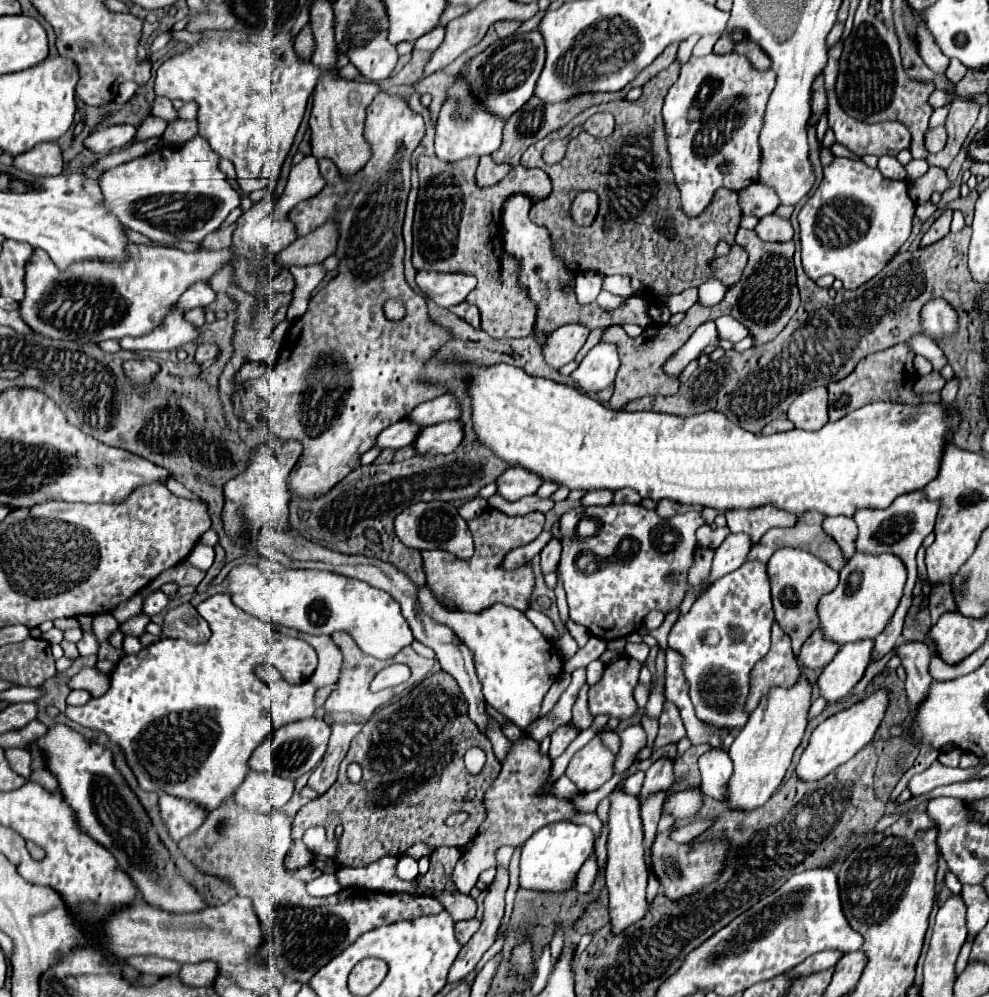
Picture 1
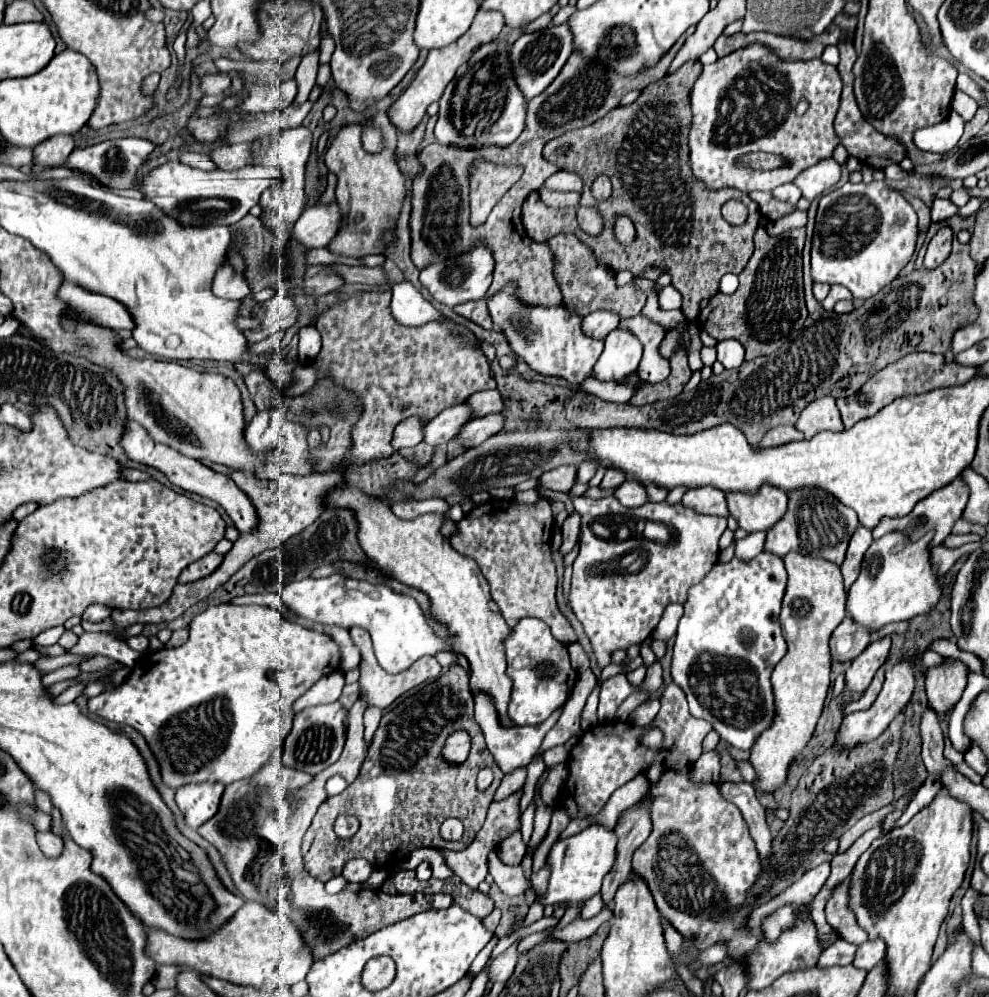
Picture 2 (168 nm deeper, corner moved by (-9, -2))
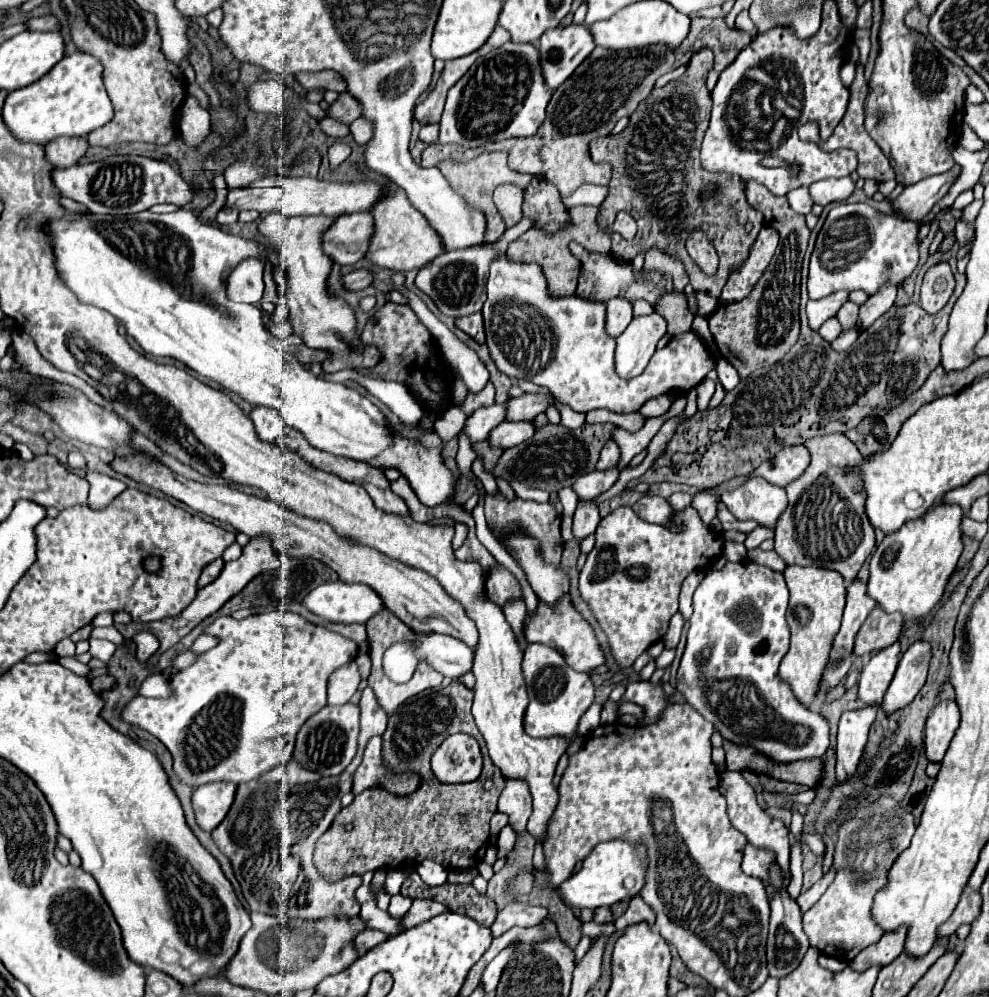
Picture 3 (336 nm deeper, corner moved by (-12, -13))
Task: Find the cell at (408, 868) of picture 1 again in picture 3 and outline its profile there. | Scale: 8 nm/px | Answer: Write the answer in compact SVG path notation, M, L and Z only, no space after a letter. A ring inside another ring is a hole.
M424 860L418 864L418 874L420 878L428 884L428 886L438 886L440 882L446 882L446 876L448 876L448 870L432 860Z

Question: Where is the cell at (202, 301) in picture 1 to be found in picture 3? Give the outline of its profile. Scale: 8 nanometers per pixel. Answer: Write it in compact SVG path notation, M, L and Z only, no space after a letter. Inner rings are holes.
M254 258L242 260L228 276L226 296L232 302L246 302L246 304L260 302L262 290L264 290L262 270L264 270L264 264L260 260L254 260Z

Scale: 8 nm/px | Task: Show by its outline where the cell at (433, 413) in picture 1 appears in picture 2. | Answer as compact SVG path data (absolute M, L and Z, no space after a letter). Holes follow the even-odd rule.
M491 389L491 391L479 391L479 393L473 393L467 403L471 405L473 413L477 417L483 417L487 413L501 413L503 407L505 407L505 401L503 401L503 395L497 391L497 389Z

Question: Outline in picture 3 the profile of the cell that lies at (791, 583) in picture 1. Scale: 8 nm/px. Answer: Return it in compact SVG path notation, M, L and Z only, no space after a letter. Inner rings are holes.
M786 566L784 570L786 584L790 588L790 606L788 606L788 626L790 626L790 650L780 664L780 678L790 686L800 704L808 706L816 700L820 692L820 682L828 666L828 656L836 632L840 630L846 584L840 574L824 568L802 568Z

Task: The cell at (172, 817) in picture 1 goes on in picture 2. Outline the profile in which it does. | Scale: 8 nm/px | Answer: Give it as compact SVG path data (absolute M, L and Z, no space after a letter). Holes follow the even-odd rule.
M195 783L177 789L177 805L185 815L185 821L191 829L207 823L219 809L219 801L223 795L223 783Z

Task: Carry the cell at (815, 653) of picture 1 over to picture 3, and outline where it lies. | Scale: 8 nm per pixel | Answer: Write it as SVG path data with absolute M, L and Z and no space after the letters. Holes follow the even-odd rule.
M874 608L856 634L854 654L864 656L864 654L872 654L894 644L900 636L902 624L904 622L900 622L896 614L880 614L880 610Z

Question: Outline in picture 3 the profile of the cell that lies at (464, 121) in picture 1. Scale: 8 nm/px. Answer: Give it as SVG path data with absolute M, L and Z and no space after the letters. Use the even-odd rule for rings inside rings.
M506 42L484 58L478 58L450 88L440 120L438 144L480 148L490 142L534 136L544 120L550 98L552 90L544 86L536 48L532 44Z

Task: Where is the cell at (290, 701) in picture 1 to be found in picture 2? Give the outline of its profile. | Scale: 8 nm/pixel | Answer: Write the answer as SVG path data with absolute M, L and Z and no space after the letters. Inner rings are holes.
M339 671L319 679L301 699L297 699L293 703L293 711L299 713L303 711L305 707L313 707L313 705L323 705L323 703L333 703L339 699L341 691L343 691L343 685L345 685L345 679Z

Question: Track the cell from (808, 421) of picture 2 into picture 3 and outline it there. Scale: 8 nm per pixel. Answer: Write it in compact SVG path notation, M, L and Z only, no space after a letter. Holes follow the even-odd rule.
M840 432L828 436L814 436L804 442L810 450L810 464L800 478L786 486L788 508L774 528L774 550L786 564L816 566L816 536L818 536L818 568L836 570L846 582L856 578L864 560L876 546L874 528L864 514L864 498L852 490L850 482L840 474L844 464L860 464L862 454Z

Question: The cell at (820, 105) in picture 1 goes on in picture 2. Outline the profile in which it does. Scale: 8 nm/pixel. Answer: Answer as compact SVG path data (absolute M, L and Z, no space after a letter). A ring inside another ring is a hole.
M737 49L731 55L705 65L691 91L691 169L693 175L709 189L735 187L743 193L773 191L775 187L793 181L813 163L829 159L841 143L833 129L833 119L841 97L841 77L837 67L823 61L785 61L777 59L773 53L767 53L765 63L759 63L759 53L753 51L755 49ZM777 79L781 79L781 83ZM801 99L805 99L809 107L803 115L797 115L795 107ZM755 151L779 153L789 165L785 165L783 171L757 171L737 165L743 155Z

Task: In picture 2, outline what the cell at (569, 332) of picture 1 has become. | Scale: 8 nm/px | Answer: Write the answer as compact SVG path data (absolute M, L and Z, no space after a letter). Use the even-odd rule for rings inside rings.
M593 311L583 319L583 331L593 339L605 339L613 329L617 329L621 317L613 311Z

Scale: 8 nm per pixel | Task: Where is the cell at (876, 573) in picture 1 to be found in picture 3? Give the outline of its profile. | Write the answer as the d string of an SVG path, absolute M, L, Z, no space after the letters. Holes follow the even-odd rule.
M936 504L922 518L906 522L896 534L886 536L870 558L868 596L886 614L900 612L904 618L924 618L940 604L948 578L962 552L960 508Z

